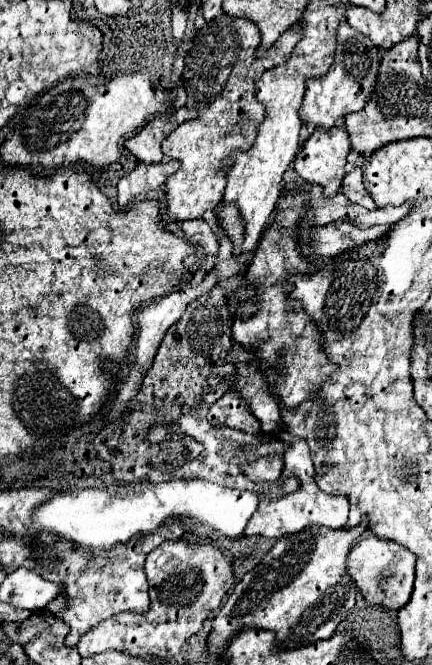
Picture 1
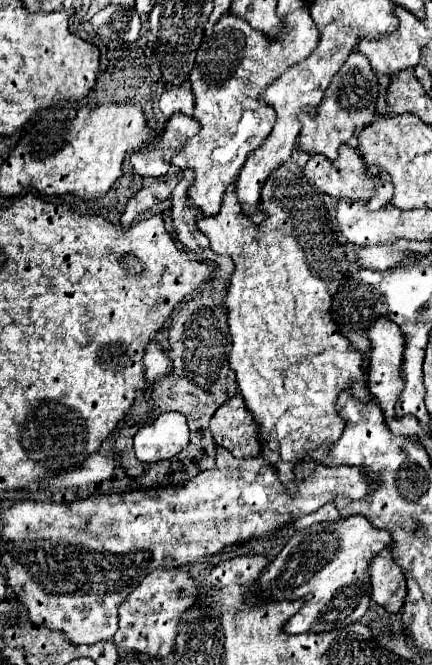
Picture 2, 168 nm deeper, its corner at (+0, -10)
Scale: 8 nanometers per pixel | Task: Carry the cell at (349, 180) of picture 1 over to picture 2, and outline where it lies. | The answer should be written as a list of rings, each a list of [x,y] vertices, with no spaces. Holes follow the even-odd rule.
[[[384,181],[384,183],[378,183],[376,187],[374,187],[374,195],[370,197],[370,201],[366,203],[366,207],[372,211],[378,211],[380,207],[384,207],[390,199],[392,199],[392,183],[390,181]]]

